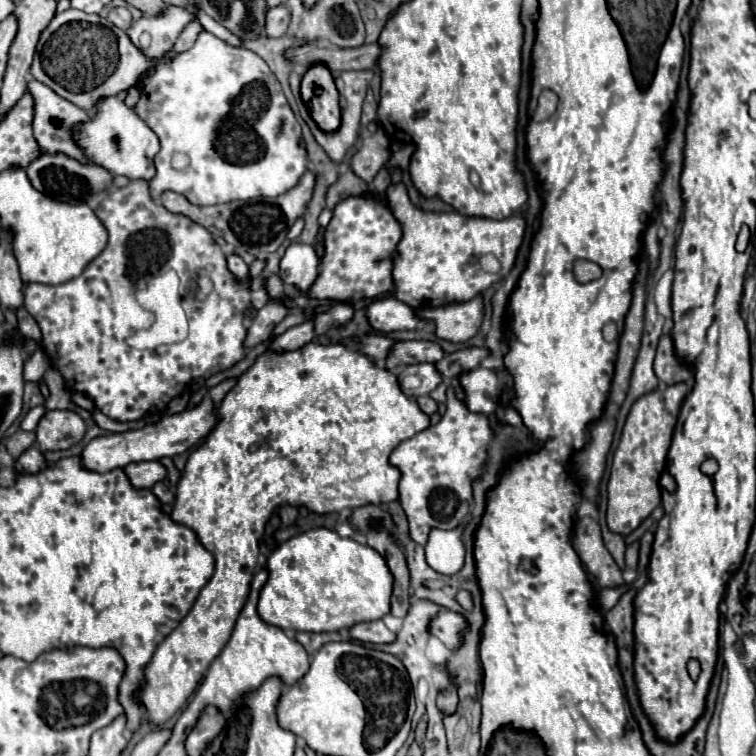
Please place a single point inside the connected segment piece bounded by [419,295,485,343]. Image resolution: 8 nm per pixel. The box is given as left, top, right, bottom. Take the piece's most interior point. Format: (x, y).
(457, 322)

